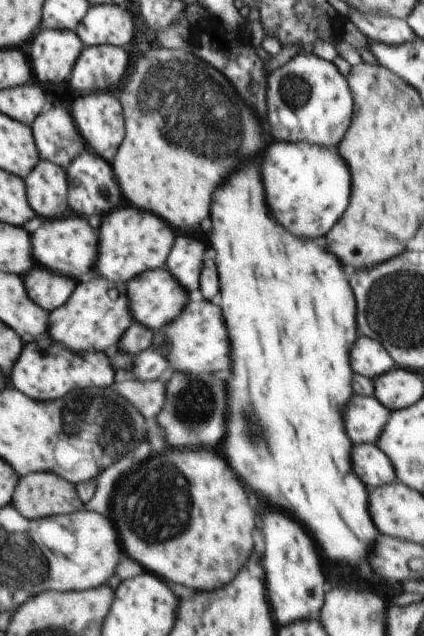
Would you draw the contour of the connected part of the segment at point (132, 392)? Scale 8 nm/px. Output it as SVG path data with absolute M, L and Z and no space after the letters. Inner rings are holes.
M125 377L119 378L115 384L115 391L129 401L151 426L154 426L157 413L163 409L165 403L166 385L163 379L137 381L137 379Z

